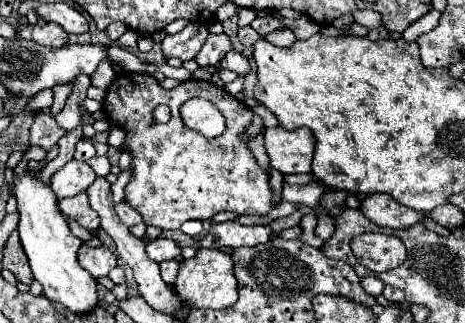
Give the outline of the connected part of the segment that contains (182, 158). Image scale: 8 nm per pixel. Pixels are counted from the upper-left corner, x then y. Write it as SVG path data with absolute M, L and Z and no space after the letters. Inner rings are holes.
M122 71L108 87L102 111L112 125L126 133L126 139L120 145L120 151L132 155L132 177L124 189L126 203L142 215L146 225L180 229L184 221L206 221L220 211L266 215L276 207L272 203L268 175L258 167L252 151L238 137L250 125L254 115L226 89L212 85L210 81L188 79L176 89L166 91L148 73ZM192 97L208 99L222 111L226 117L224 135L206 139L202 133L196 133L182 123L180 107ZM158 105L168 105L172 113L170 121L164 125L152 123L152 111Z

